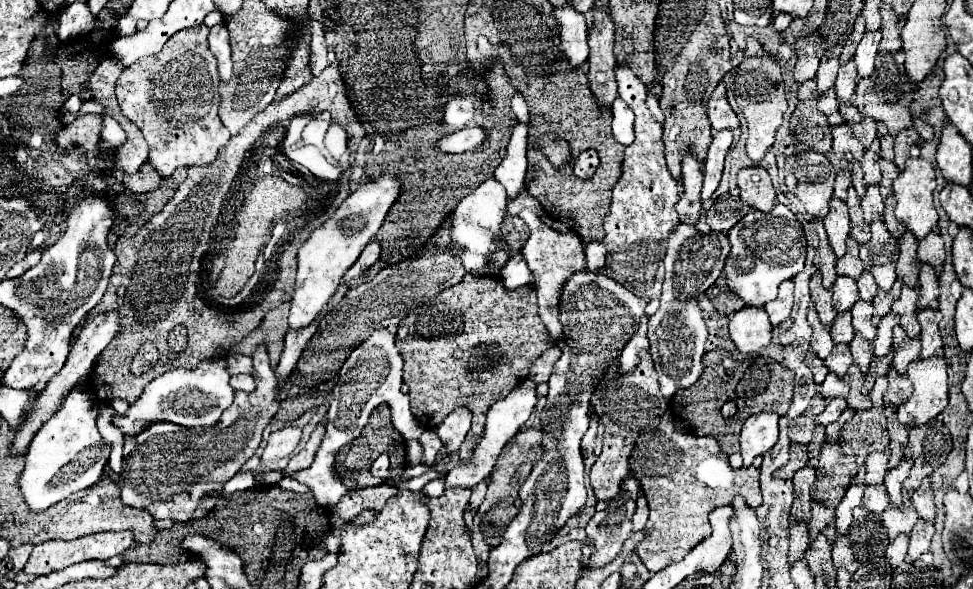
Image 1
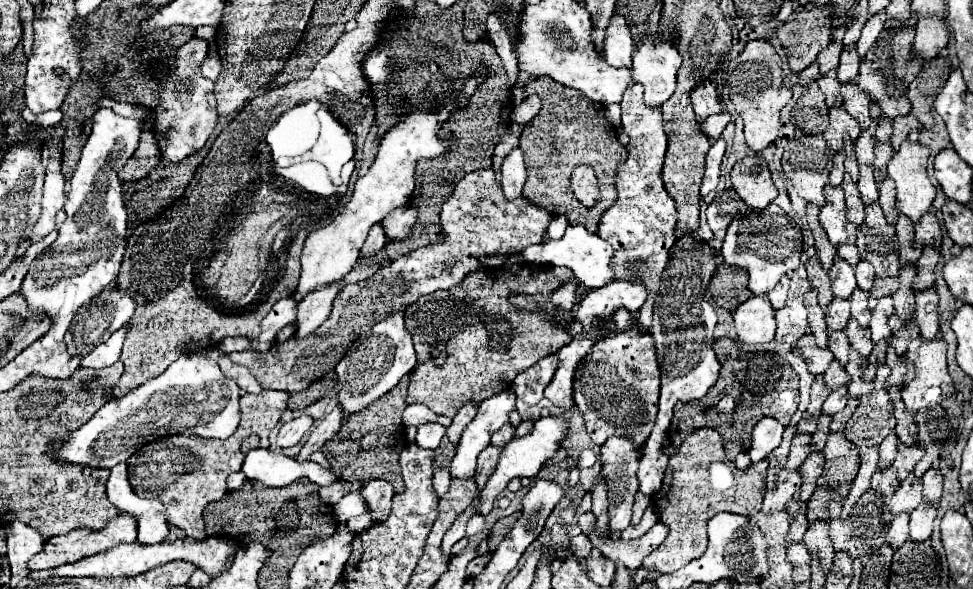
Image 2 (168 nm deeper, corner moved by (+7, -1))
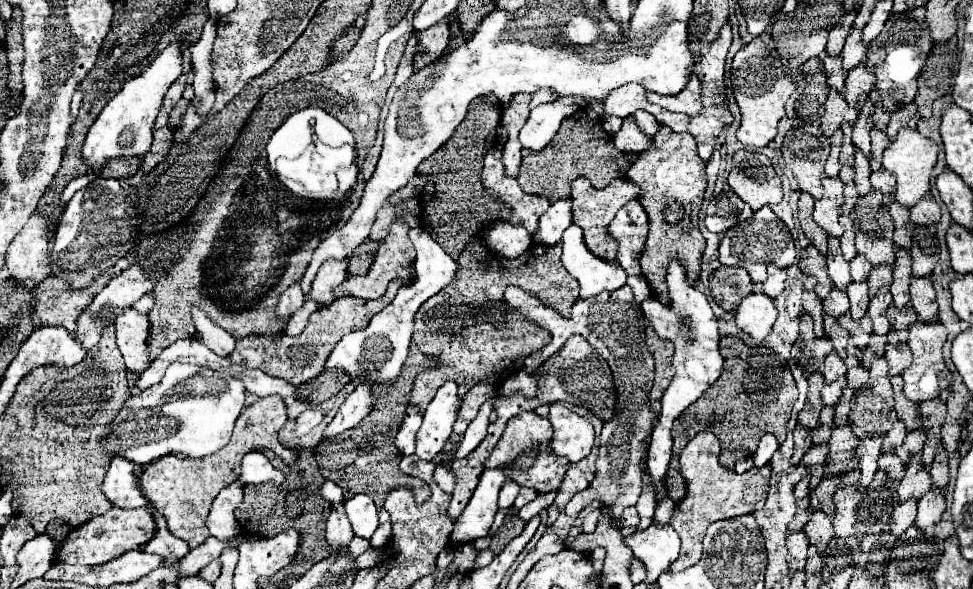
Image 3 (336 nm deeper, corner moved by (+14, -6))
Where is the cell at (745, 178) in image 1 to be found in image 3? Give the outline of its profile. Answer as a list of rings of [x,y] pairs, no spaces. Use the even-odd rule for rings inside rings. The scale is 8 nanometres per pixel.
[[[739,150],[733,156],[733,168],[727,178],[731,190],[751,206],[759,210],[765,204],[777,204],[783,198],[781,180],[773,172],[771,160],[761,152]]]

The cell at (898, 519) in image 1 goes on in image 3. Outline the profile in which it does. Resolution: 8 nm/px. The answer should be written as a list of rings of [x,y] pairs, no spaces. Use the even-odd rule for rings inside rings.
[[[915,456],[909,464],[907,464],[907,472],[905,478],[901,480],[897,494],[899,494],[899,502],[907,502],[907,500],[919,500],[925,492],[931,490],[929,484],[929,472],[927,468],[921,464],[921,458]]]

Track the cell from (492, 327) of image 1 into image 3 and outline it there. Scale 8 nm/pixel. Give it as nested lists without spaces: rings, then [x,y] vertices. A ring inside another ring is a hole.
[[[471,238],[457,262],[459,270],[453,282],[423,302],[415,316],[413,342],[419,350],[433,350],[433,354],[441,360],[435,370],[421,372],[415,378],[407,406],[421,412],[425,412],[435,392],[449,380],[457,382],[459,398],[477,384],[491,384],[499,388],[511,374],[515,374],[517,368],[523,368],[523,360],[529,354],[535,354],[551,342],[549,332],[505,304],[503,292],[507,286],[523,288],[565,318],[571,316],[571,308],[579,298],[577,282],[573,282],[569,272],[561,268],[561,244],[531,244],[531,248],[519,258],[505,260],[497,254],[491,256],[485,242]],[[477,258],[487,258],[491,262],[489,270],[483,270],[477,264]]]

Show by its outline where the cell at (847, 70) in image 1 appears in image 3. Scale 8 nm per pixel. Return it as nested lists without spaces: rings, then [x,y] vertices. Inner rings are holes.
[[[851,32],[847,36],[847,42],[843,46],[843,52],[841,52],[841,60],[843,60],[843,68],[845,70],[851,70],[855,66],[859,66],[865,58],[865,46],[861,44],[861,32]]]

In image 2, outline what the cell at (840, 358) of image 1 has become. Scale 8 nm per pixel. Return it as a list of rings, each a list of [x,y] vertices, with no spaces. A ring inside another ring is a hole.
[[[830,331],[828,349],[834,353],[834,357],[842,365],[846,365],[848,363],[848,353],[850,353],[850,343],[848,343],[848,337],[846,337],[846,331]]]

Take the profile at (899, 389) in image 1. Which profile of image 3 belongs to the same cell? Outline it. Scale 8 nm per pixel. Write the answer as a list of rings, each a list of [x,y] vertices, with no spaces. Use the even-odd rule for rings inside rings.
[[[887,344],[885,360],[889,362],[889,376],[897,376],[897,374],[903,374],[905,368],[909,368],[911,352],[907,344]]]

